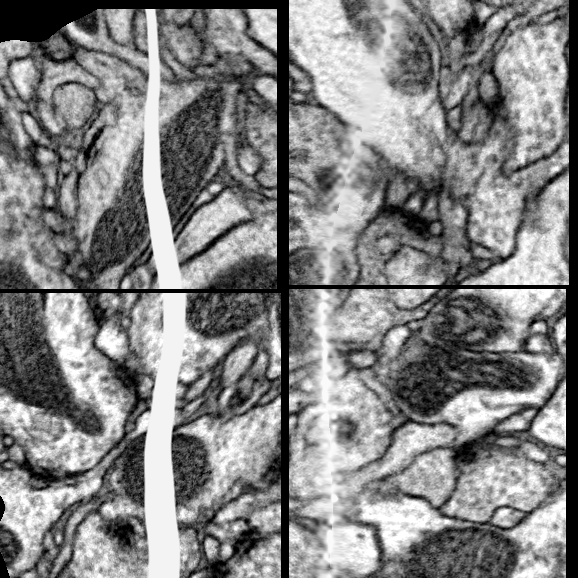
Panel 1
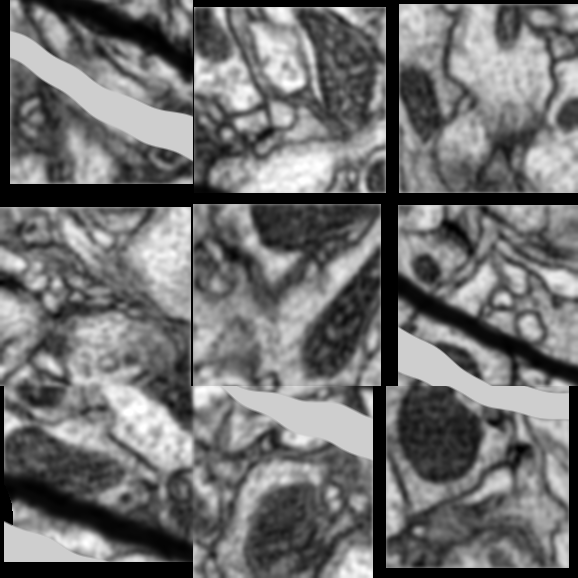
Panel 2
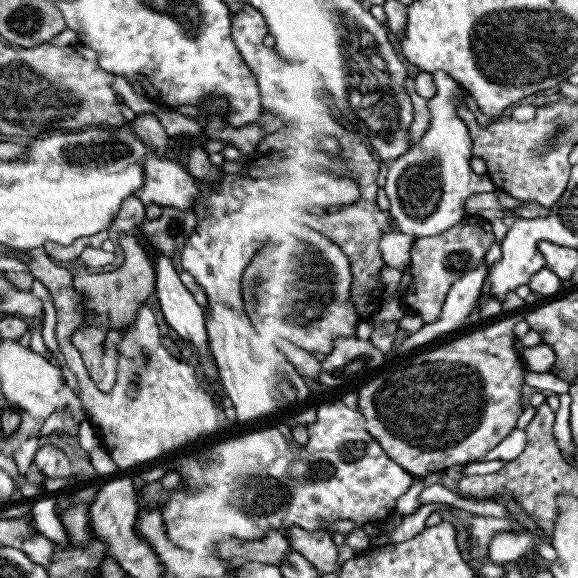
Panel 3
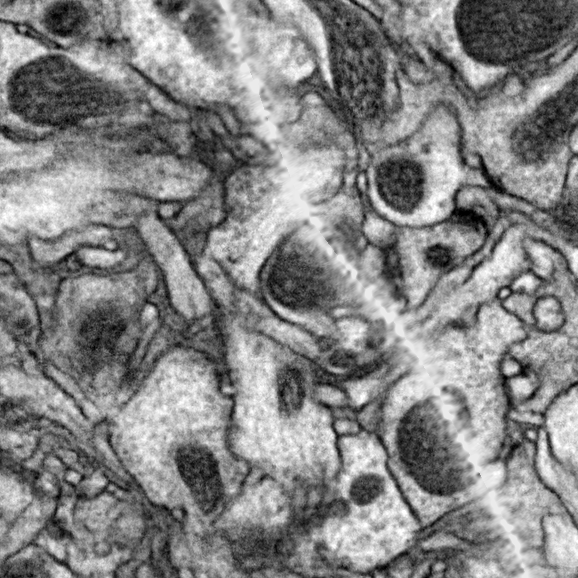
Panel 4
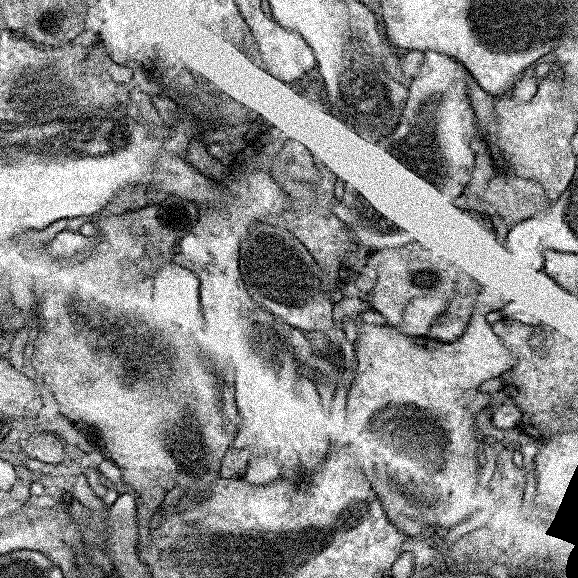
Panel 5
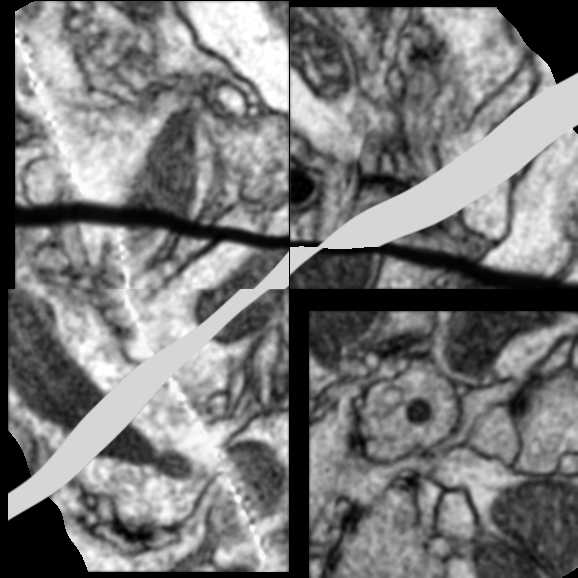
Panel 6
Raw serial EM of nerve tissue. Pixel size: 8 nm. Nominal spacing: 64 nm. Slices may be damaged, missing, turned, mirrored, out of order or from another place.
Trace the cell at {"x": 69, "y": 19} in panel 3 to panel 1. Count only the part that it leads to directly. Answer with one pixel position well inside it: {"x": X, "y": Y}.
{"x": 530, "y": 71}

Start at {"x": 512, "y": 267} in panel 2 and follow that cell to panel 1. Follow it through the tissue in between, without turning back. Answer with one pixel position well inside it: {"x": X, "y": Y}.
{"x": 356, "y": 554}

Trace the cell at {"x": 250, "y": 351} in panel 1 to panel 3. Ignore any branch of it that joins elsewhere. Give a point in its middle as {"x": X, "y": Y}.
{"x": 306, "y": 365}

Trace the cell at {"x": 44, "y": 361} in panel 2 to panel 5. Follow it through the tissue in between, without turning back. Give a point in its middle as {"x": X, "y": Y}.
{"x": 65, "y": 559}

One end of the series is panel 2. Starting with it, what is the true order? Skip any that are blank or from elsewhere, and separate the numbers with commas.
2, 4, 3, 5, 6, 1

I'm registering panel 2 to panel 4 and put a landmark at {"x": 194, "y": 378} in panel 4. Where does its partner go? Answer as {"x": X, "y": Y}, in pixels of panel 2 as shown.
{"x": 25, "y": 175}

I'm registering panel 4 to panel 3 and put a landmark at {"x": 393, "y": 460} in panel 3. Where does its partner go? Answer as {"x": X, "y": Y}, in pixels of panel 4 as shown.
{"x": 406, "y": 501}

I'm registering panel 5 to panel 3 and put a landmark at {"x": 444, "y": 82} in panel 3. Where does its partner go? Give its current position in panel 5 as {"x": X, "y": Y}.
{"x": 438, "y": 58}

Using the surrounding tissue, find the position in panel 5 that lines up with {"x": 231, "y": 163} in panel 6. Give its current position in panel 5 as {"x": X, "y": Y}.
{"x": 116, "y": 273}

